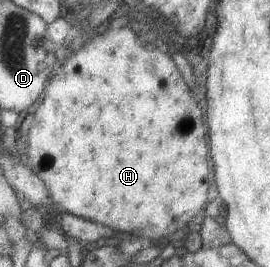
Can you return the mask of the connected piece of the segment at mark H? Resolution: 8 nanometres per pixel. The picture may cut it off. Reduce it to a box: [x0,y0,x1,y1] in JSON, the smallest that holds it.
[26,26,210,243]

